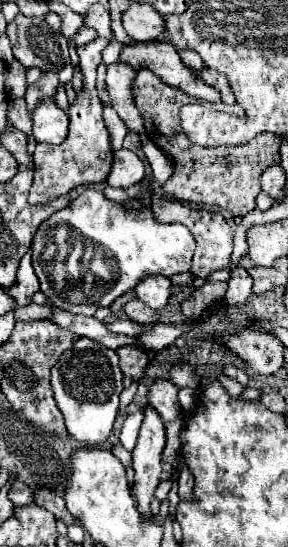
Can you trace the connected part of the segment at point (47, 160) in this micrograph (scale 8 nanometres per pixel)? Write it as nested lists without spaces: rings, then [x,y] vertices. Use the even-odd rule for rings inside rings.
[[[96,38],[94,42],[78,48],[80,68],[84,74],[84,90],[78,92],[78,98],[70,106],[70,132],[68,132],[66,140],[60,146],[36,144],[36,150],[32,154],[32,158],[34,158],[34,184],[30,190],[42,194],[40,202],[54,200],[80,184],[104,182],[106,176],[110,174],[112,144],[110,144],[110,136],[108,136],[108,130],[102,120],[102,102],[96,92],[96,66],[102,62],[100,52],[104,50],[106,44],[108,44],[108,40]]]

